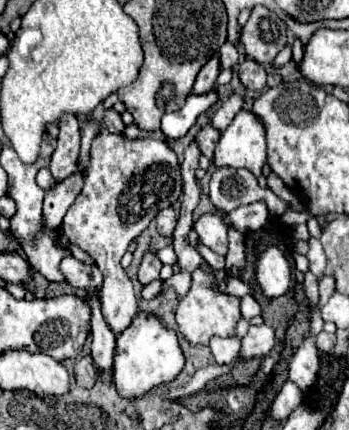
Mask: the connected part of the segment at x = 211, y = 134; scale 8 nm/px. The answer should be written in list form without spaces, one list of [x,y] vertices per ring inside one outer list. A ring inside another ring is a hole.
[[[206,124],[204,128],[198,130],[198,134],[194,136],[194,142],[200,146],[200,152],[210,160],[212,158],[212,152],[214,152],[214,146],[218,142],[218,136],[220,132],[216,128],[212,128],[210,124]]]

